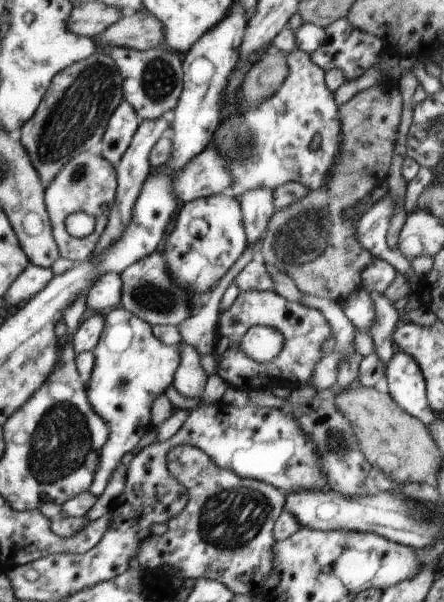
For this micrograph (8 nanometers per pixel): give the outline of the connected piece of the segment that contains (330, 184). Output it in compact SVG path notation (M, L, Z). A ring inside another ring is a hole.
M386 78L377 86L366 88L341 104L342 153L339 153L339 160L335 161L331 169L330 179L320 189L308 191L299 202L274 212L268 228L260 238L260 251L269 271L286 274L300 293L342 302L360 287L362 270L372 262L372 254L362 249L357 240L356 222L361 215L344 218L344 212L367 197L380 183L386 182L386 176L389 176L393 153L400 138L400 112L402 108L407 108L407 101L402 100L398 84L398 79Z

